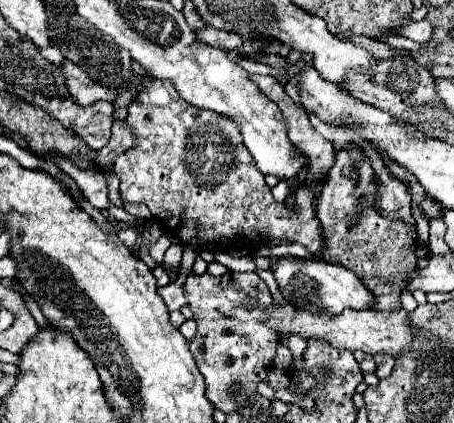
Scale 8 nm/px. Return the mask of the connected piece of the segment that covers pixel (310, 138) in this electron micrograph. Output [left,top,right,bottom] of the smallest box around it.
[253,75,335,183]

